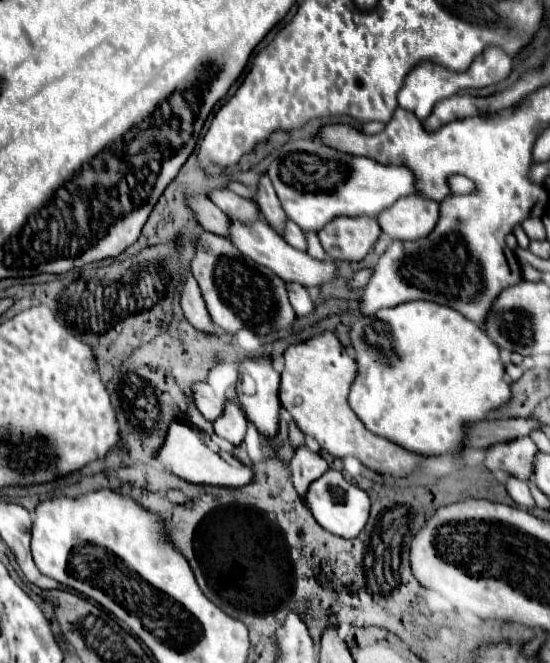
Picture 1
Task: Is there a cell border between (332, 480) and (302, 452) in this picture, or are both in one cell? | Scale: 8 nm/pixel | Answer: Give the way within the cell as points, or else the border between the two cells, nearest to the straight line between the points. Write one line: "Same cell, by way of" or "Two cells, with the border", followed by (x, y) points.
Two cells, with the border (302, 498), (305, 497), (310, 484), (321, 478), (322, 474), (325, 474), (329, 467)

